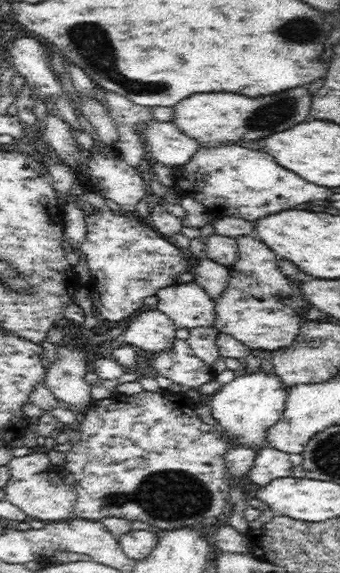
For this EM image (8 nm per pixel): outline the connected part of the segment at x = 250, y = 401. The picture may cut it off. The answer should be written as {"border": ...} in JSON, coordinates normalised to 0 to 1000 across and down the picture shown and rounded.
{"border":[[[765,642],[738,651],[653,670],[647,681],[618,695],[624,726],[647,742],[665,775],[709,775],[718,782],[765,785],[788,777],[785,757],[794,743],[818,736],[832,724],[844,681],[829,665],[803,651],[803,644],[779,651]]]}

